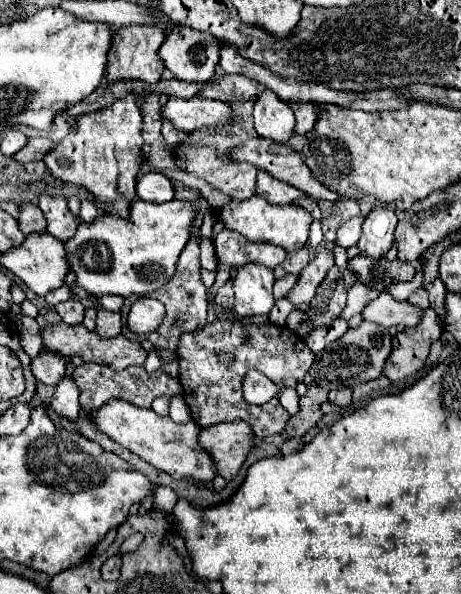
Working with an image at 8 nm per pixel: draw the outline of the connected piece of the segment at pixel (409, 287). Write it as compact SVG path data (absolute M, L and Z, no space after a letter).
M419 260L419 268L415 270L413 280L391 286L391 288L389 288L389 294L391 294L395 300L407 300L413 292L417 292L417 290L423 286L423 266L425 266L425 260Z

